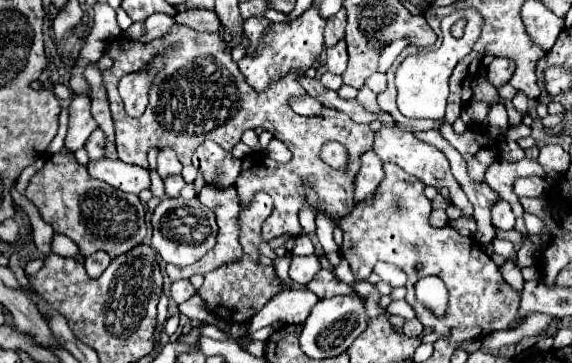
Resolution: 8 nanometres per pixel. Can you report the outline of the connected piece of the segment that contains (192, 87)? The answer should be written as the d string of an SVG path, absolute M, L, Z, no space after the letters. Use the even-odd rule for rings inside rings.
M180 24L174 25L170 33L166 33L166 37L155 39L146 45L130 41L122 47L122 41L114 41L106 47L106 55L114 59L114 65L102 71L102 77L108 89L110 111L116 125L118 159L148 167L146 153L150 147L170 147L176 151L182 165L190 165L192 153L206 139L216 141L224 149L232 149L246 129L262 127L292 151L290 163L284 164L268 156L250 154L246 157L249 159L243 161L236 180L235 188L241 204L248 204L258 191L266 191L274 199L274 211L264 221L262 239L272 241L284 233L299 233L302 228L298 213L304 205L310 205L314 211L322 211L330 217L334 227L338 227L338 221L354 211L354 175L358 173L360 157L374 145L374 133L368 125L358 125L336 109L322 109L322 113L316 117L296 115L288 107L288 99L294 95L306 95L306 91L298 82L294 71L286 73L266 91L254 91L238 71L238 65L232 61L226 47L228 45L218 31L200 33ZM158 55L162 55L164 67L150 87L148 107L142 117L128 117L118 95L118 81L122 79L122 75L146 67L146 63L154 61ZM326 141L342 141L342 145L348 149L350 167L346 173L334 171L318 157ZM249 161L253 161L251 169L248 168L248 163L251 164Z

